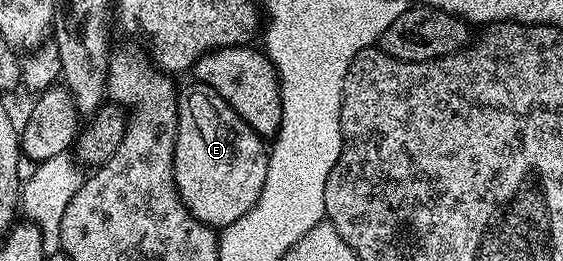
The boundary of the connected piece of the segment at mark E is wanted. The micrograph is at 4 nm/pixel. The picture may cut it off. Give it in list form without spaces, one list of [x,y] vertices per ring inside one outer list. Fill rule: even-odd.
[[[191,82],[187,89],[179,92],[179,121],[175,139],[175,185],[191,216],[202,224],[216,230],[228,228],[237,218],[245,215],[257,202],[261,186],[265,186],[268,149],[264,137],[258,136],[246,122],[237,115],[207,84]]]

